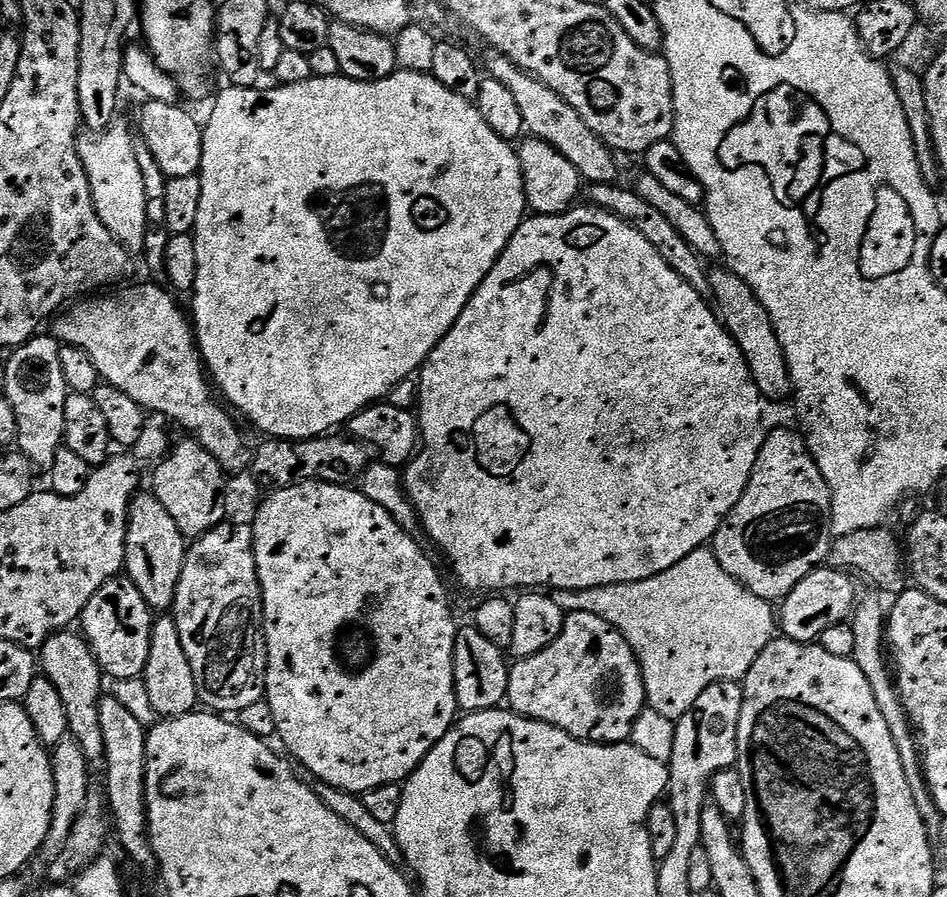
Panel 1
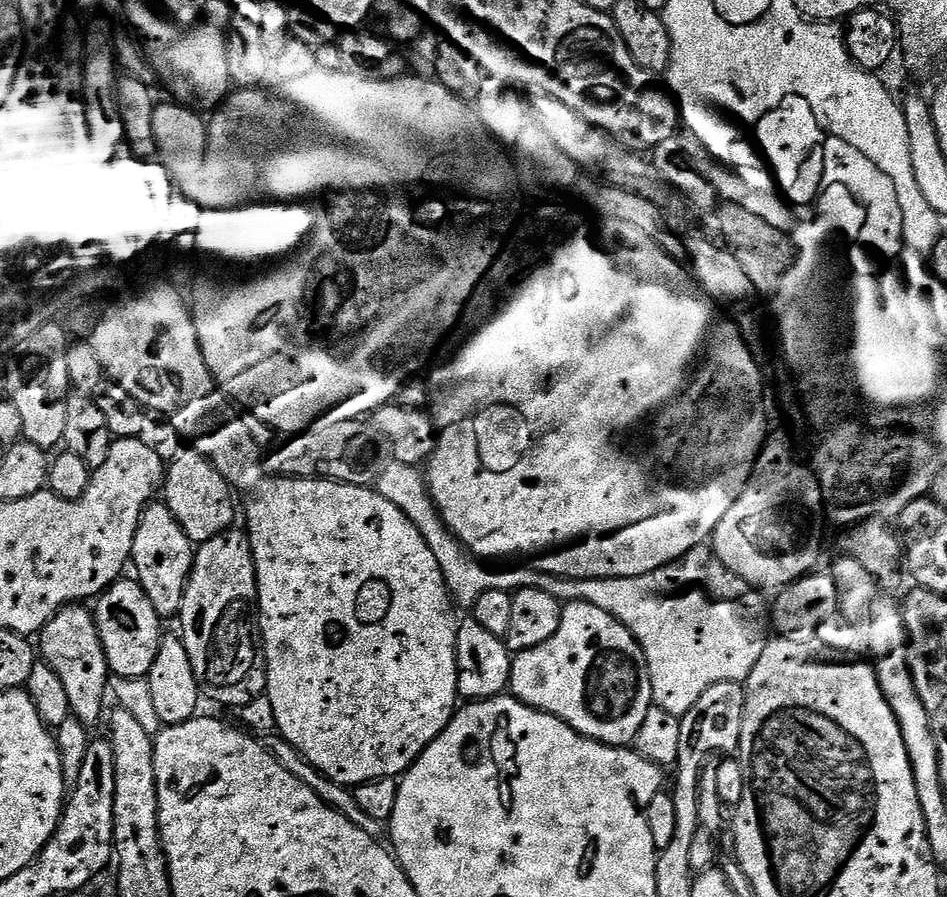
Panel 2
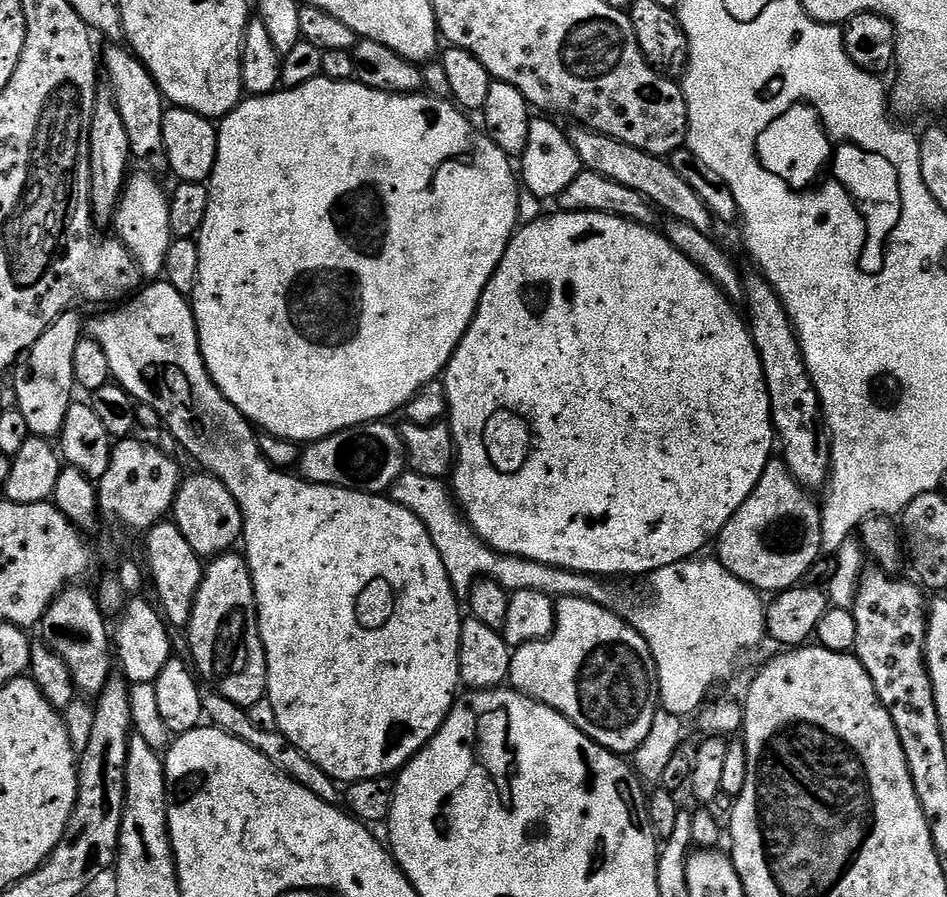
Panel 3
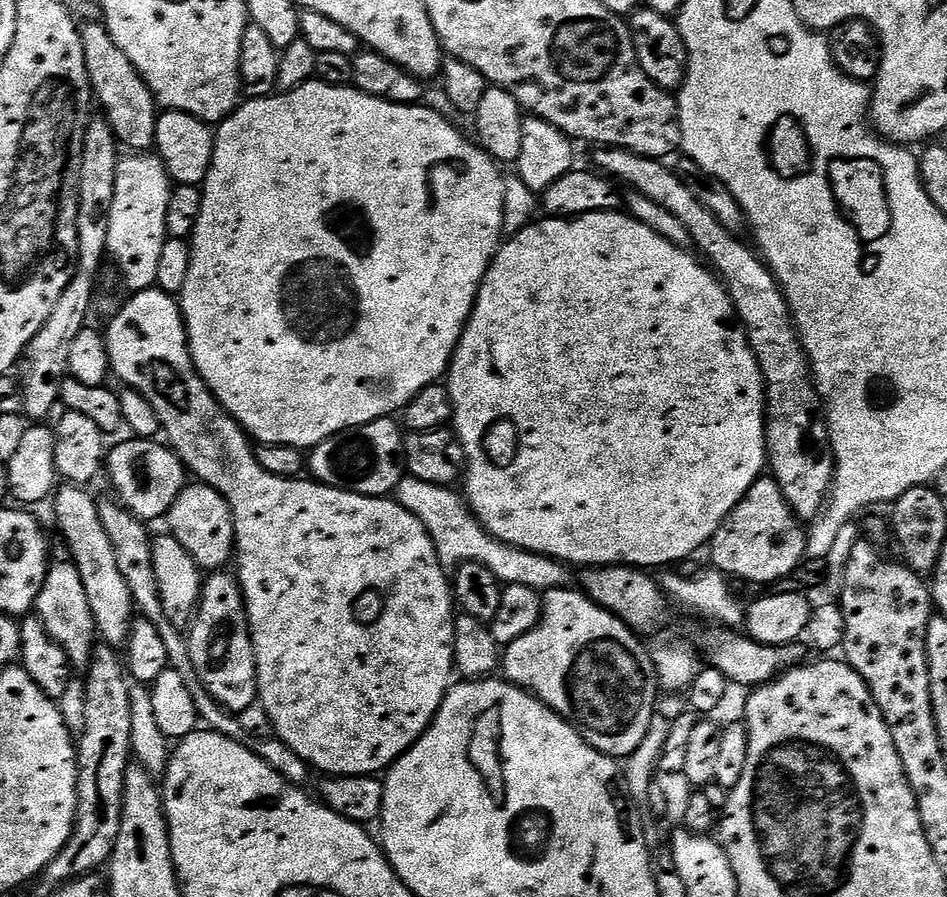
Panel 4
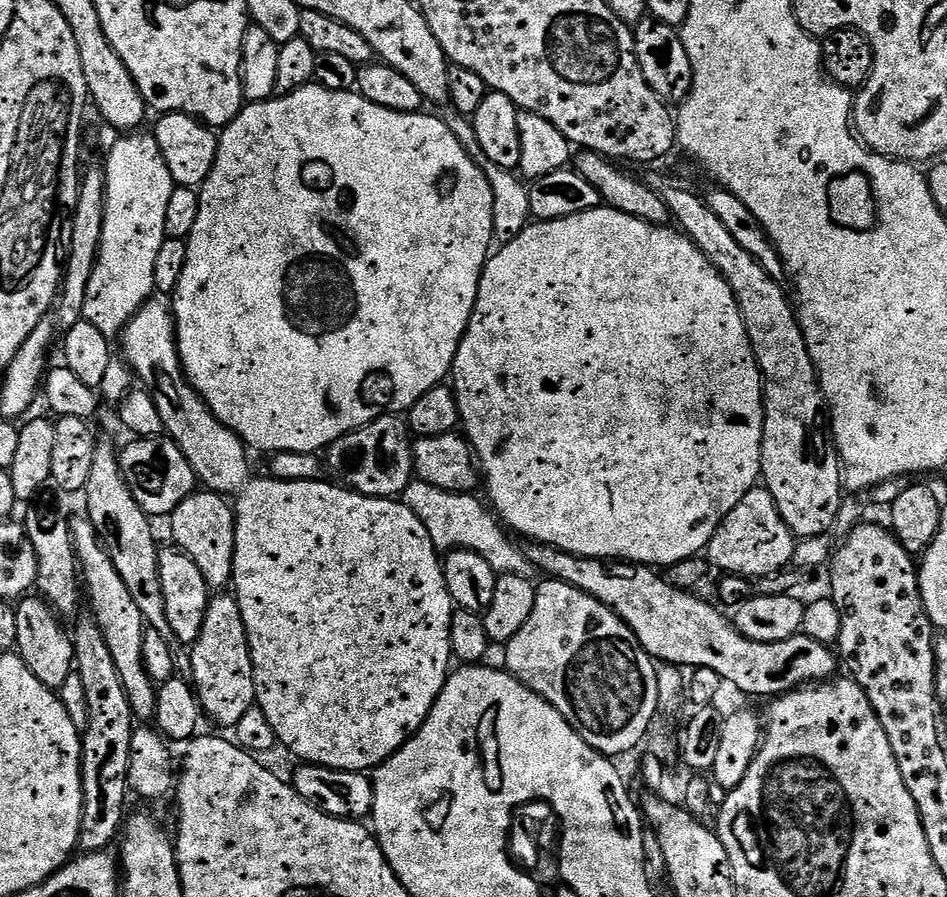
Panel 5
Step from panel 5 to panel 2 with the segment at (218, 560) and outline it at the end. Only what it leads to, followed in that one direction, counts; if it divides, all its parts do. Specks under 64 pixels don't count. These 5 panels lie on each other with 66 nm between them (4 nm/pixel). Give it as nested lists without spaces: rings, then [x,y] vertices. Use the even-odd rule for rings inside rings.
[[[191,450],[185,452],[185,456],[167,465],[162,496],[182,526],[186,538],[199,546],[229,531],[233,527],[232,519],[238,516],[238,508],[236,512],[232,505],[230,485],[222,478],[222,474],[218,474],[215,466]]]

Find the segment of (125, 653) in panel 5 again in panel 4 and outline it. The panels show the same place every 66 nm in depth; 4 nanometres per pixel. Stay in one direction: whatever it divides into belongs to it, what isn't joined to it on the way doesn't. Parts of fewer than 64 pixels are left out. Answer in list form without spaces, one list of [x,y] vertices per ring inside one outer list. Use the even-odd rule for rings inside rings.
[[[65,483],[63,487],[55,493],[54,501],[56,500],[56,524],[68,543],[67,555],[76,565],[78,574],[82,574],[82,587],[90,601],[90,614],[94,614],[99,639],[117,650],[123,649],[138,616],[130,583],[126,582],[118,568],[110,537],[99,518],[97,497],[92,497],[88,493],[89,489],[84,486]]]

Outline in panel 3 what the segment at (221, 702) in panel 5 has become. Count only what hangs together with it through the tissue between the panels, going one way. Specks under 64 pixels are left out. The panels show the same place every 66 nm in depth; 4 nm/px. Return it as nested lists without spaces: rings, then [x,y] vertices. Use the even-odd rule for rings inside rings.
[[[229,550],[207,561],[186,633],[188,648],[192,651],[191,663],[199,679],[204,679],[207,687],[217,695],[247,710],[254,702],[265,699],[268,675],[264,647],[260,641],[260,626],[256,622],[252,575],[243,555],[236,553],[235,556],[234,553]]]

